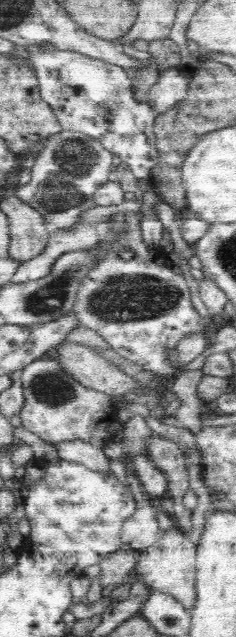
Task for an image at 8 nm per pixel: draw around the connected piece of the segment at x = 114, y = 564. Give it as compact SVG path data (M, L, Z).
M119 549L117 552L113 552L103 558L98 563L101 567L100 577L98 577L101 587L105 589L122 585L125 576L133 573L140 554L141 551L139 550Z

